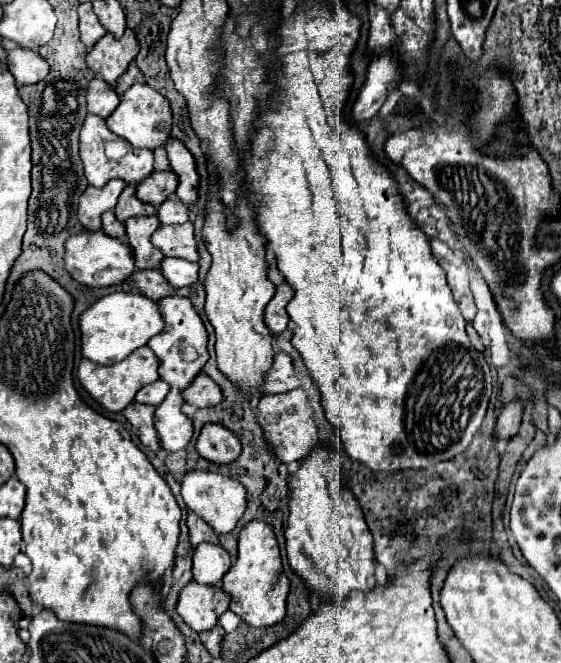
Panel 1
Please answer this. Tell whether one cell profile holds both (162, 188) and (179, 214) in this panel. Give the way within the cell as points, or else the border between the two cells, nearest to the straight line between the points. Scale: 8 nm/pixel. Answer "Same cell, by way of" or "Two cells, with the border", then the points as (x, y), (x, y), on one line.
Two cells, with the border (157, 209), (161, 206), (161, 203), (164, 203), (172, 194), (175, 194)

